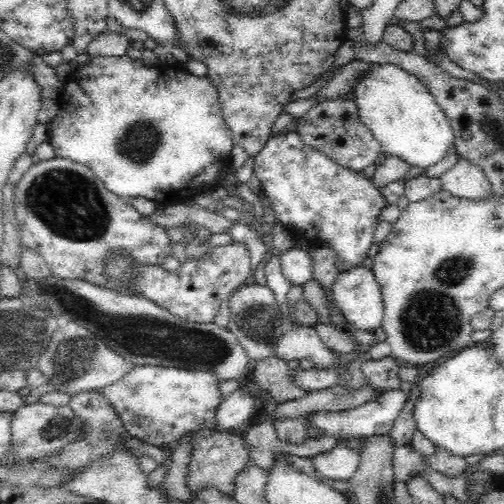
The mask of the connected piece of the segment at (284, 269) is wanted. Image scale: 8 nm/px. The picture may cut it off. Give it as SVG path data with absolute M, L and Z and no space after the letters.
M306 244L294 247L282 253L277 260L280 261L281 272L284 278L293 286L303 286L312 275L312 256L308 254L309 246Z

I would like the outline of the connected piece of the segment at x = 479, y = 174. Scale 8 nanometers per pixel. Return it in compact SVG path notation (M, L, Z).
M466 157L458 158L458 162L450 170L446 170L439 179L443 184L443 190L456 197L483 201L493 194L490 181L484 171Z

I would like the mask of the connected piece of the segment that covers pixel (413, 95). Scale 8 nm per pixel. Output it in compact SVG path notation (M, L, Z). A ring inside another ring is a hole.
M376 63L361 75L353 88L352 101L357 106L358 116L361 121L372 131L376 140L380 143L381 150L388 157L398 157L408 161L410 166L419 166L427 169L437 164L446 156L449 148L454 148L453 128L449 125L445 112L440 108L436 99L430 94L426 86L411 72L392 63Z

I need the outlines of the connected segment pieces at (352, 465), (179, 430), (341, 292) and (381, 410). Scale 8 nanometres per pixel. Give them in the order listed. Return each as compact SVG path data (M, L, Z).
M338 445L328 452L310 458L320 475L332 480L349 482L359 464L359 454L350 447Z
M135 365L128 369L124 378L100 392L116 409L128 434L146 444L168 449L188 432L215 428L221 402L219 382L214 371Z
M362 265L336 275L334 306L351 323L352 330L376 329L384 315L383 294L376 275Z
M407 387L387 390L378 395L378 398L367 402L367 404L364 404L363 406L358 406L350 411L341 411L338 413L313 413L308 417L304 417L304 422L307 422L307 424L313 424L316 429L324 431L326 436L336 434L344 434L344 436L348 436L348 434L351 434L351 438L358 438L358 436L364 435L388 434L392 425L394 425L394 422L402 413L404 406L406 406L408 396L409 393Z

